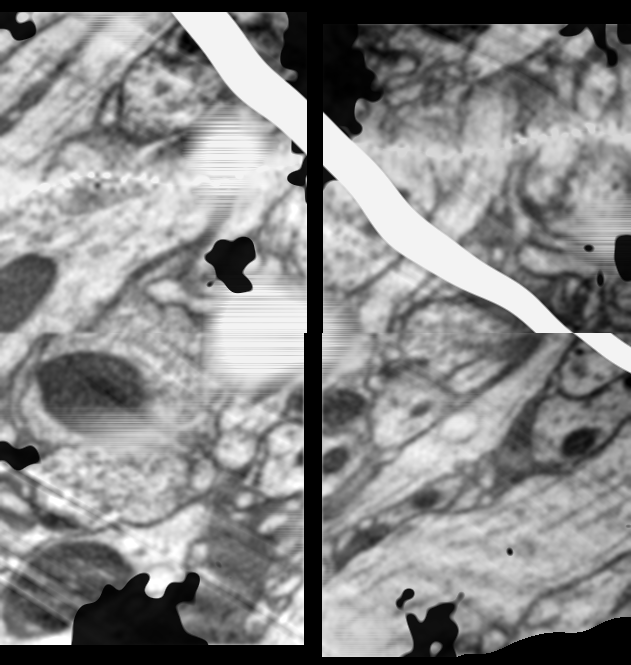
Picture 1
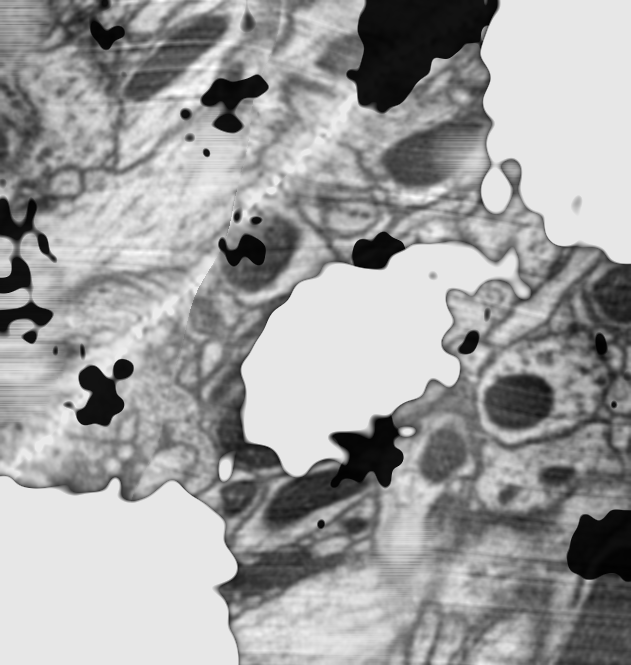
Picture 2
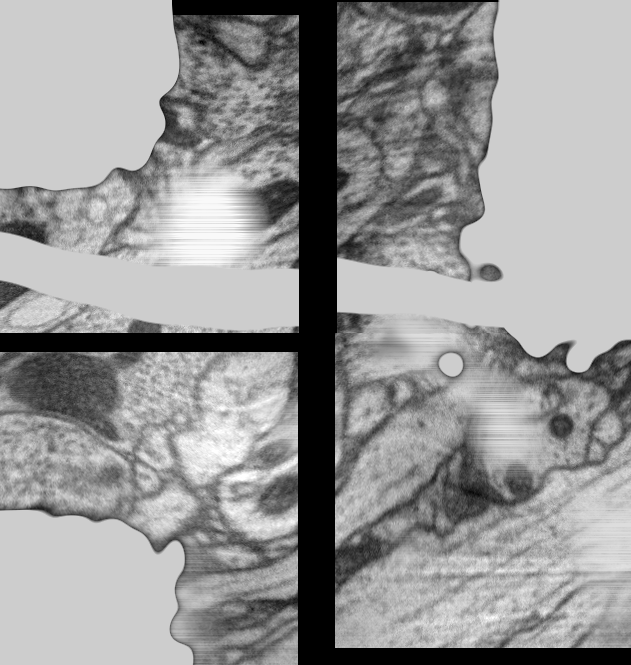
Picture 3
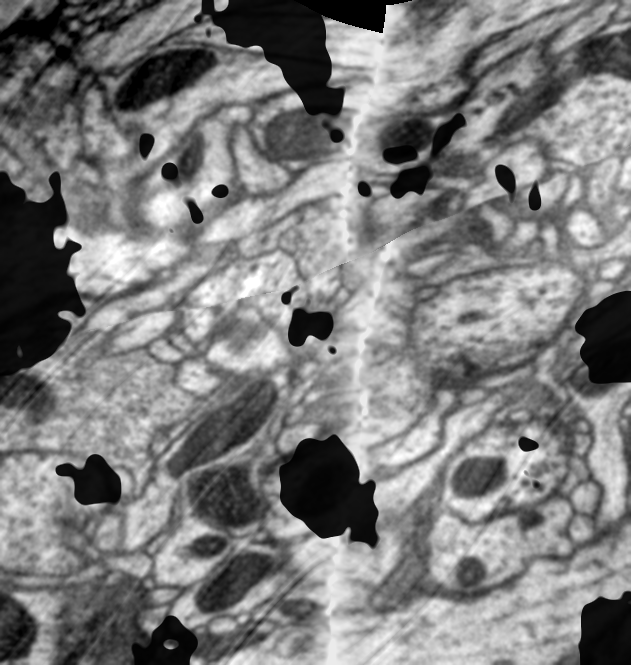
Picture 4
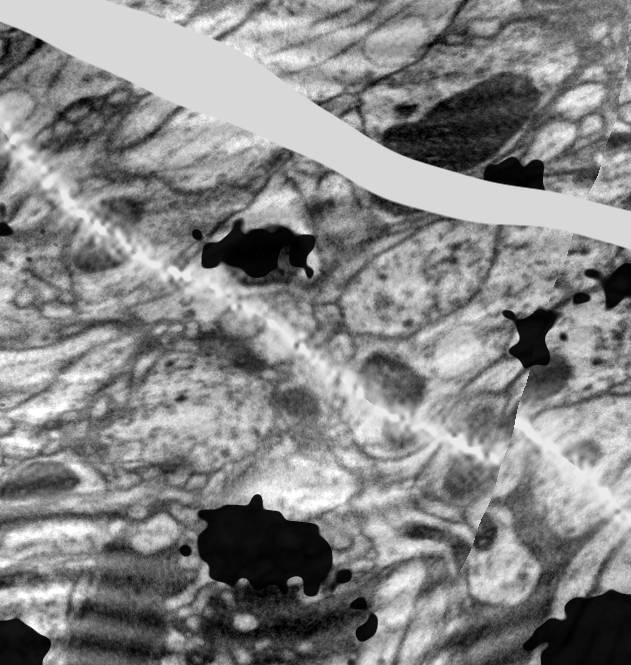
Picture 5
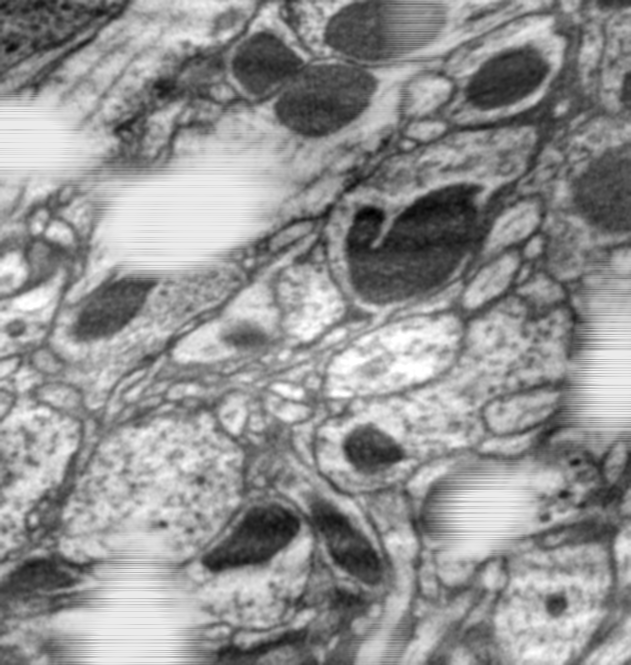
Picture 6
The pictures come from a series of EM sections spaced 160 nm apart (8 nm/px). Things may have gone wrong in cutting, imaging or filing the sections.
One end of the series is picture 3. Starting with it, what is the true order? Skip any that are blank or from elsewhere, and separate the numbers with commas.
3, 1, 4, 2, 5, 6

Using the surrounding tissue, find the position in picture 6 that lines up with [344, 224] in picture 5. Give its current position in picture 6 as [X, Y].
[331, 311]

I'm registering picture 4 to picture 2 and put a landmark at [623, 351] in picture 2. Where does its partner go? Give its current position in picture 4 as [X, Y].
[587, 438]

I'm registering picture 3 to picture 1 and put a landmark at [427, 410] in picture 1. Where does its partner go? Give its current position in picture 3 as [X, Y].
[391, 379]

